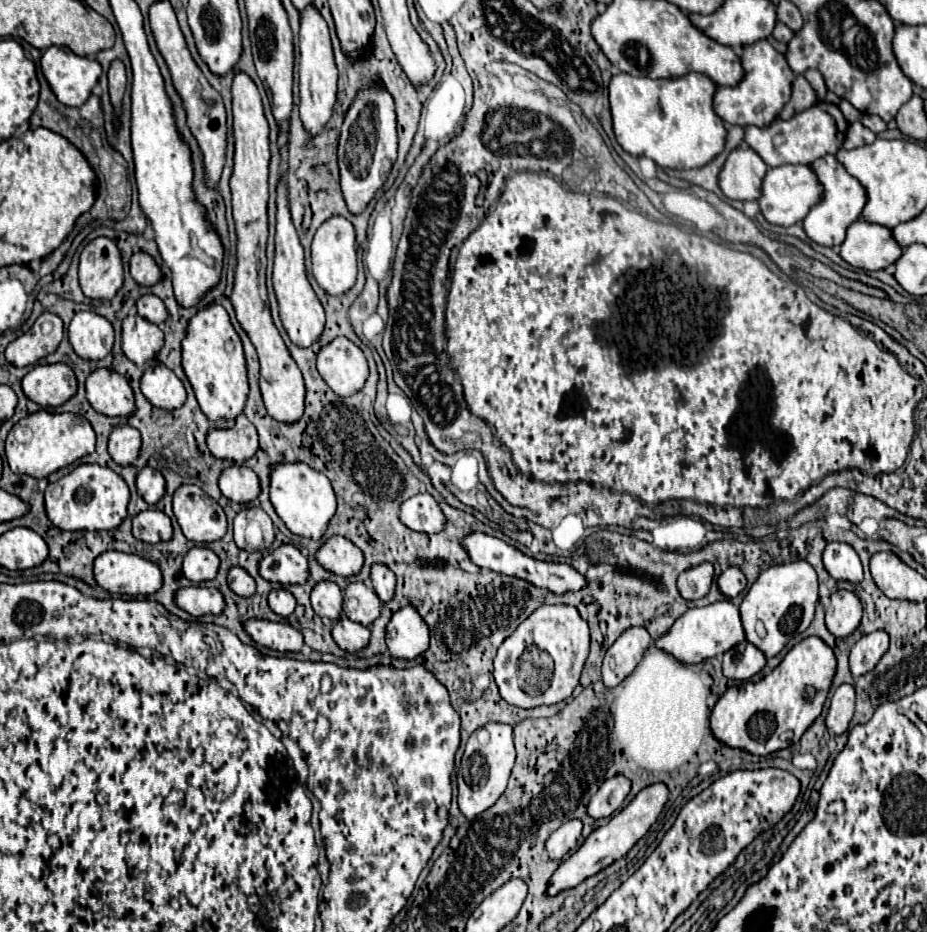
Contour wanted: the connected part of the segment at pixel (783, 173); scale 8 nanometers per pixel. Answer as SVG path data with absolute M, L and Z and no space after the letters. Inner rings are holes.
M781 165L767 171L763 179L763 195L759 199L761 213L773 225L795 225L805 219L805 215L821 203L821 183L817 183L817 175L813 175L811 165Z

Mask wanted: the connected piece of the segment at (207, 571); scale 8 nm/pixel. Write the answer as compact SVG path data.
M193 547L183 561L183 573L189 581L201 583L215 579L219 571L219 557L207 547Z

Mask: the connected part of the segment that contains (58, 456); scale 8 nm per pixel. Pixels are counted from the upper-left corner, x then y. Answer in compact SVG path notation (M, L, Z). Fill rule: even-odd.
M45 409L23 417L7 435L5 453L13 473L29 475L35 479L43 479L71 463L75 463L83 455L91 455L95 451L95 431L89 421L81 423L79 415L73 413L49 413ZM17 431L29 431L29 435L19 439Z

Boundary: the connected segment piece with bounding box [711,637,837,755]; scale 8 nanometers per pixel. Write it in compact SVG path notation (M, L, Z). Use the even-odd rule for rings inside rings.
M807 637L791 647L785 659L761 681L729 687L713 707L713 735L729 747L745 749L753 755L769 755L801 739L807 727L821 715L827 699L837 659L821 637Z

